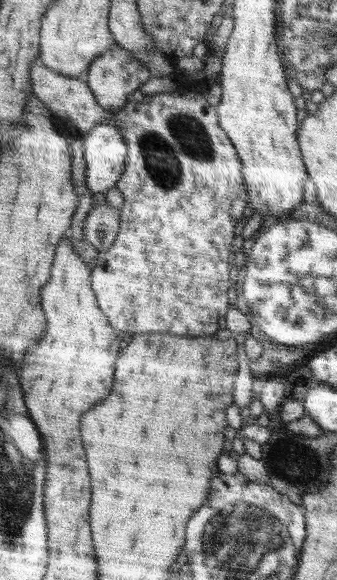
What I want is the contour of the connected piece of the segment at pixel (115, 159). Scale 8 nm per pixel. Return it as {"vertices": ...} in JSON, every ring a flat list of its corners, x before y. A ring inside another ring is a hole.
{"vertices":[[110,110,107,119,97,123,83,139,86,182,92,195,106,194,116,185,126,166,126,143,112,121,117,112]]}

